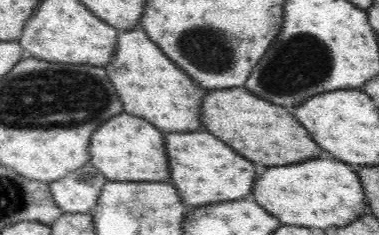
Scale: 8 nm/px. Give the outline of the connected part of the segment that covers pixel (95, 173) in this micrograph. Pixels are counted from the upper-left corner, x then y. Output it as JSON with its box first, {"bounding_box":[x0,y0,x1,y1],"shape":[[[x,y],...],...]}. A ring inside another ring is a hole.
{"bounding_box":[48,163,109,213],"shape":[[[90,163],[48,184],[51,198],[65,213],[88,213],[96,207],[103,183],[109,181]]]}

